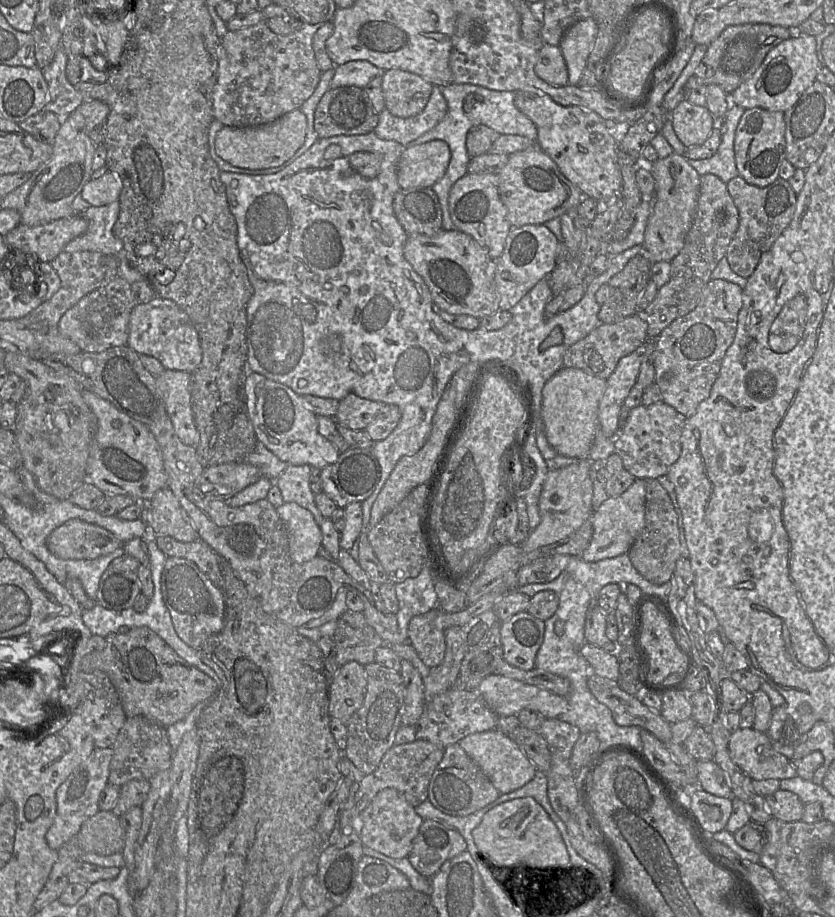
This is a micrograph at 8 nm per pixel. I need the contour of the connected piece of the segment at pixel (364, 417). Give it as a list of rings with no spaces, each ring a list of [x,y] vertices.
[[[348,394],[339,401],[338,411],[334,417],[337,424],[352,430],[365,428],[383,412],[385,404]]]

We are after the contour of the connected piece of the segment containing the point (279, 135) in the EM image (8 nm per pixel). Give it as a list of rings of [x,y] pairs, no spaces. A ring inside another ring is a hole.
[[[296,109],[269,124],[254,127],[223,126],[215,138],[215,151],[229,164],[250,170],[282,165],[303,145],[307,133],[305,114]]]

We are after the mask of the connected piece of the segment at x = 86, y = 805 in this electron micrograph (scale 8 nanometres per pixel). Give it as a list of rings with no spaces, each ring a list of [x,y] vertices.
[[[95,748],[91,755],[79,764],[56,790],[57,810],[54,821],[46,833],[48,845],[58,850],[66,842],[76,837],[82,824],[100,811],[99,798],[109,784],[112,748]]]

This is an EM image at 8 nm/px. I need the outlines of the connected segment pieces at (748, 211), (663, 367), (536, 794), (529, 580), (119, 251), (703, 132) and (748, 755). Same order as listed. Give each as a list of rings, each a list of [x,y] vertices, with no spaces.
[[[738,175],[727,183],[727,190],[738,209],[739,225],[728,245],[726,258],[730,268],[747,279],[754,272],[761,255],[770,249],[790,224],[796,209],[797,194],[790,183],[780,177],[765,187],[758,187]]]
[[[711,279],[703,289],[697,306],[686,315],[677,318],[655,339],[653,362],[655,369],[654,383],[659,387],[663,402],[672,406],[686,418],[694,414],[699,404],[707,399],[717,379],[722,360],[732,344],[738,322],[738,313],[743,304],[743,289],[724,279]]]
[[[537,771],[534,778],[523,787],[510,793],[500,794],[500,796],[494,801],[494,807],[506,801],[523,797],[534,798],[554,822],[563,840],[570,841],[565,824],[555,813],[549,802],[547,795],[547,777],[545,773]]]
[[[555,554],[539,558],[522,566],[517,573],[517,587],[555,580],[570,562],[572,556]]]
[[[116,200],[105,206],[90,206],[84,212],[78,212],[88,221],[87,231],[74,238],[64,248],[66,252],[76,251],[93,251],[99,252],[106,256],[120,256],[123,255],[123,242],[113,234],[113,226],[119,216],[119,200]]]
[[[686,98],[681,99],[671,111],[670,119],[678,139],[686,148],[702,145],[715,127],[721,129],[722,132],[724,129],[724,118],[715,118],[706,106],[691,104]]]
[[[739,728],[730,734],[728,750],[732,761],[752,780],[783,780],[797,776],[791,761],[773,748],[765,732]]]

